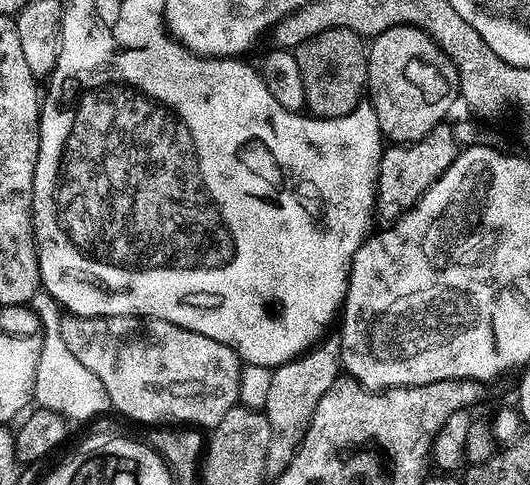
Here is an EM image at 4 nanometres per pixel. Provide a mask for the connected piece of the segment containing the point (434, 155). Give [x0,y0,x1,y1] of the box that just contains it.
[375,122,461,226]

